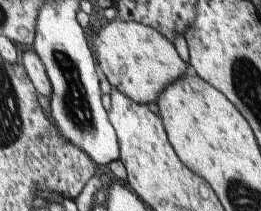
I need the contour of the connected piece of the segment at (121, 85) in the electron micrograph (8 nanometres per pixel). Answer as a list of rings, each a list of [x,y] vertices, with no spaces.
[[[120,19],[102,25],[92,39],[102,73],[112,89],[136,103],[148,105],[160,98],[161,91],[174,80],[191,71],[180,58],[173,43],[154,28]]]

